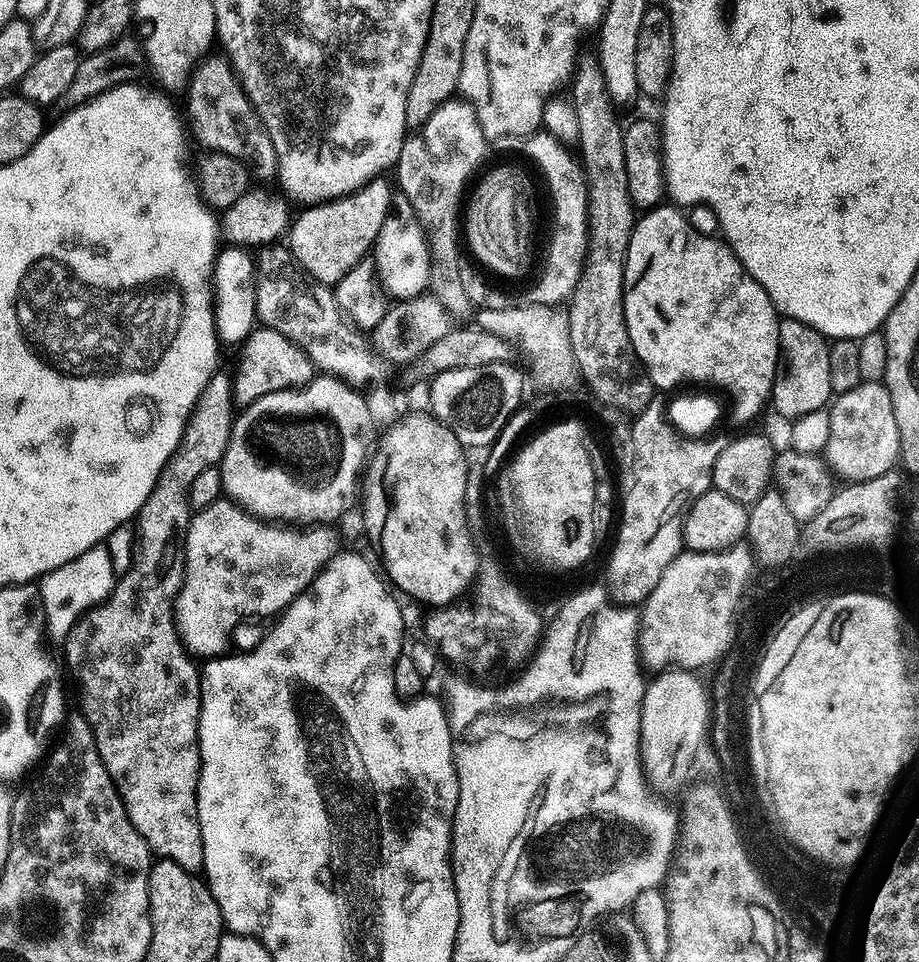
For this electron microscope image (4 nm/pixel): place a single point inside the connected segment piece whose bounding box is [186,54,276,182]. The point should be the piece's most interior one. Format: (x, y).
(222, 119)

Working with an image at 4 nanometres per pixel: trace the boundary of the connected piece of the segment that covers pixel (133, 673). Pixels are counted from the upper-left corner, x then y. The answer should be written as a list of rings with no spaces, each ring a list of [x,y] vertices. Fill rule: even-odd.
[[[216,371],[198,394],[198,400],[184,426],[174,454],[166,462],[150,498],[136,515],[136,553],[130,570],[118,577],[112,593],[79,616],[75,626],[63,637],[64,656],[74,679],[80,683],[79,715],[90,722],[98,754],[116,784],[126,814],[157,857],[178,862],[187,872],[196,874],[204,867],[202,830],[198,826],[196,787],[200,777],[200,668],[185,652],[176,629],[176,595],[184,581],[184,536],[194,513],[188,505],[188,491],[197,474],[219,465],[234,419],[231,377]]]

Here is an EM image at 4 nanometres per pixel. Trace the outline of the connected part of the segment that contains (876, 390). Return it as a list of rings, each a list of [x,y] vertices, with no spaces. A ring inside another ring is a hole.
[[[861,382],[854,386],[854,390],[846,390],[839,393],[831,401],[827,409],[830,420],[830,430],[824,449],[822,459],[833,477],[844,482],[855,482],[858,480],[873,480],[879,475],[886,475],[897,467],[900,458],[900,439],[898,438],[898,424],[894,422],[894,408],[890,402],[888,389],[880,382]]]

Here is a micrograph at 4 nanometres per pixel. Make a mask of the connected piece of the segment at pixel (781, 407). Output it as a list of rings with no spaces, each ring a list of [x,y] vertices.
[[[784,318],[778,326],[778,342],[780,362],[772,387],[771,411],[791,422],[802,414],[814,414],[814,410],[819,408],[827,409],[834,396],[830,386],[829,341],[818,330],[806,326],[806,322]]]

